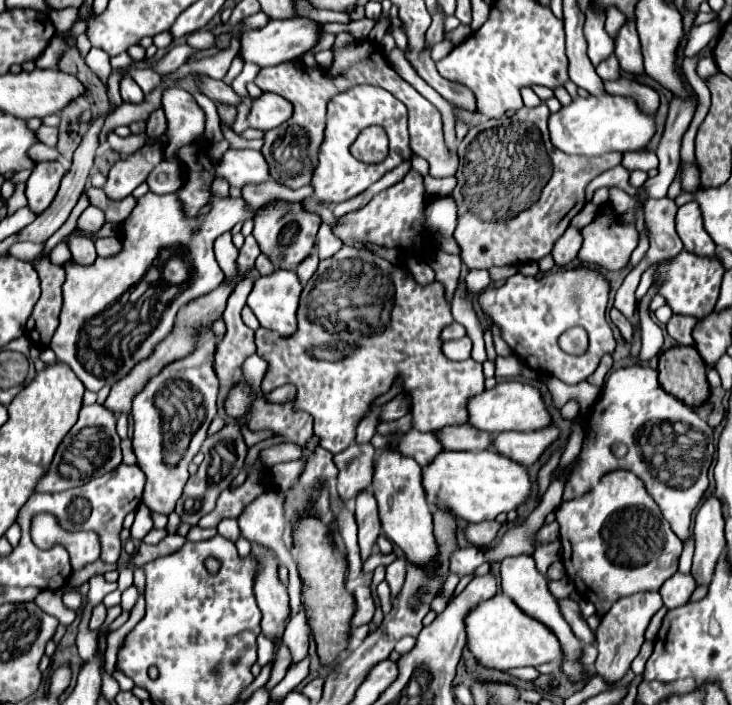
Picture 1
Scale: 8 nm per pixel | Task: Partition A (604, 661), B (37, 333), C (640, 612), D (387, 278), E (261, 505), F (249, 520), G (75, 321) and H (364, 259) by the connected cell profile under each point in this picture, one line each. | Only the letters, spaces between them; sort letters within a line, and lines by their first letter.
A C
B
D H
E F
G

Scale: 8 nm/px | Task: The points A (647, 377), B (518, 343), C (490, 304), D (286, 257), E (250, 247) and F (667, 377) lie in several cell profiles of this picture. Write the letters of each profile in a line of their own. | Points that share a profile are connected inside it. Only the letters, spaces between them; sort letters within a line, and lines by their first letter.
A
B C
D
E
F

